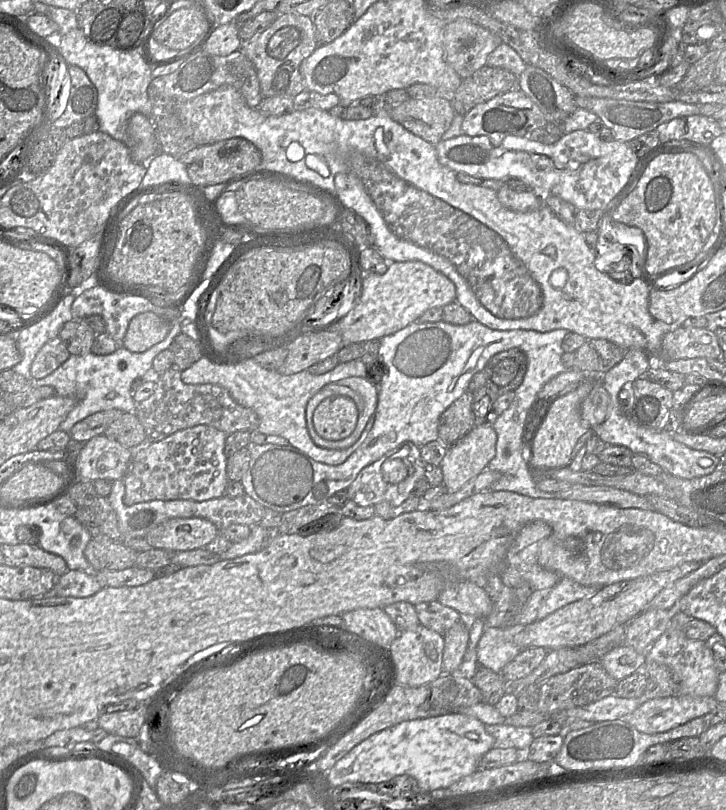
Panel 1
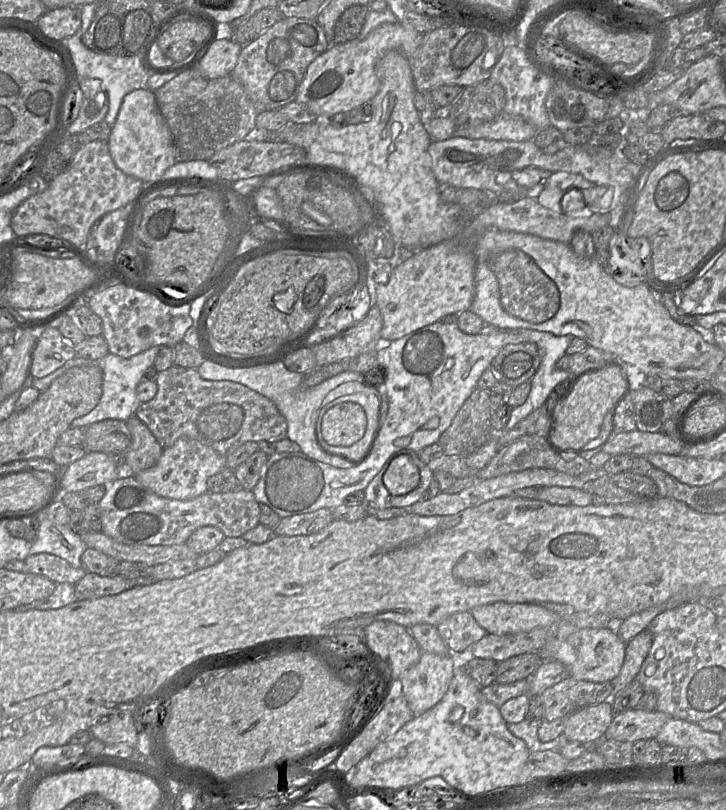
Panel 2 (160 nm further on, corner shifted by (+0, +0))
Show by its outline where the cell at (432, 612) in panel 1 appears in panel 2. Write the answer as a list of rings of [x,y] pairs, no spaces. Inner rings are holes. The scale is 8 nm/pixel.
[[[470,612],[454,613],[436,627],[453,654],[462,654],[468,647],[488,634]]]

